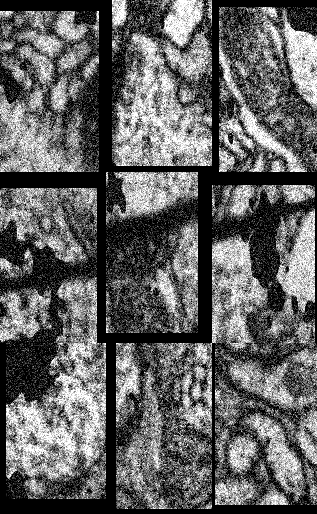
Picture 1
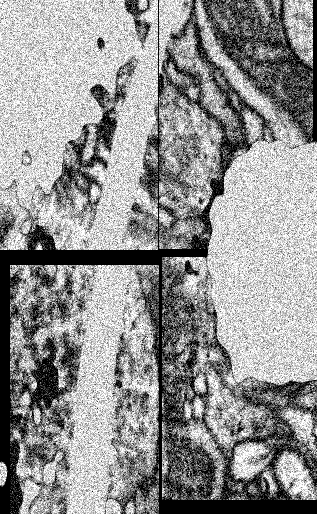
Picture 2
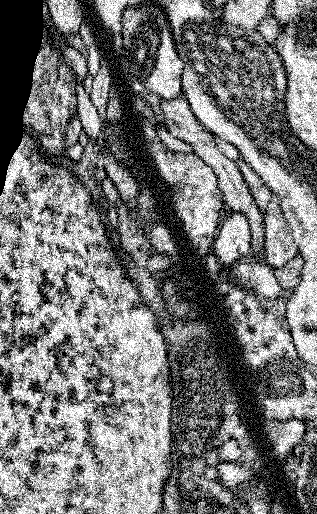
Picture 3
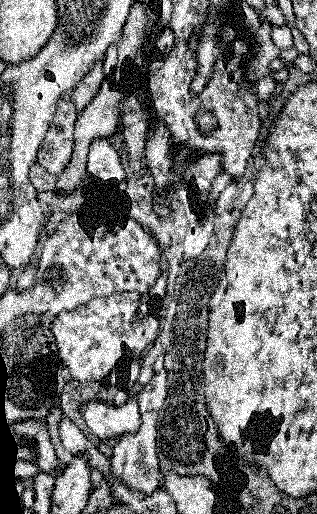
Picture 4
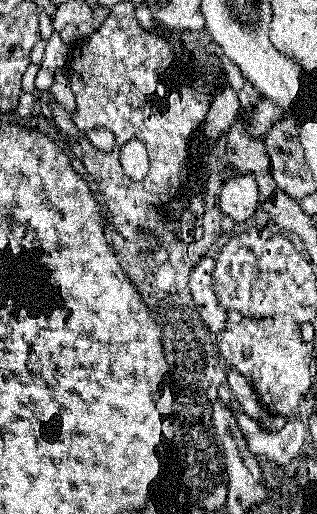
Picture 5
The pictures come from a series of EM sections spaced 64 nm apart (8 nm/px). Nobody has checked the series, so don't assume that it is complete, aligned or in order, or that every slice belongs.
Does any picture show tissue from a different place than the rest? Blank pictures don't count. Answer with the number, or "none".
none

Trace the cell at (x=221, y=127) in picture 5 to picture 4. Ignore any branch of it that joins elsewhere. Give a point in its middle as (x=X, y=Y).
(x=110, y=59)

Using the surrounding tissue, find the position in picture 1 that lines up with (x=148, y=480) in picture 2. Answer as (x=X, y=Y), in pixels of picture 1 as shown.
(x=135, y=450)

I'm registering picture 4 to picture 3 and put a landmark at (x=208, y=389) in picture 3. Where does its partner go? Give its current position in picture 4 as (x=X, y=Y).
(x=184, y=303)

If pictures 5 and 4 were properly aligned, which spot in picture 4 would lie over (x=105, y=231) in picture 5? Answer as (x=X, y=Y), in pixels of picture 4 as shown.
(x=251, y=182)

